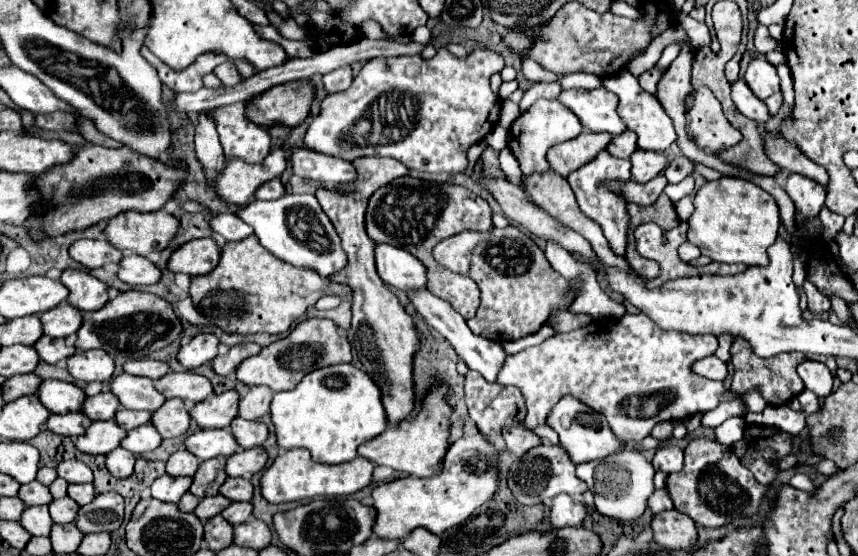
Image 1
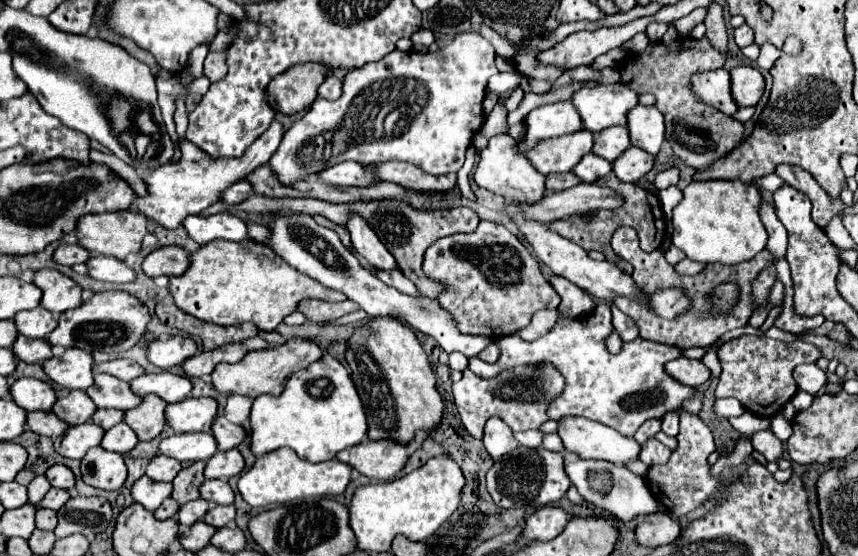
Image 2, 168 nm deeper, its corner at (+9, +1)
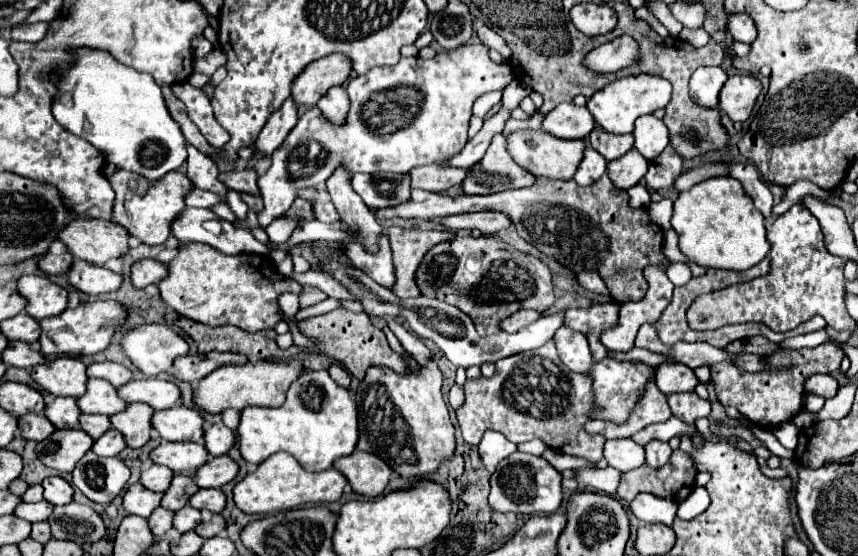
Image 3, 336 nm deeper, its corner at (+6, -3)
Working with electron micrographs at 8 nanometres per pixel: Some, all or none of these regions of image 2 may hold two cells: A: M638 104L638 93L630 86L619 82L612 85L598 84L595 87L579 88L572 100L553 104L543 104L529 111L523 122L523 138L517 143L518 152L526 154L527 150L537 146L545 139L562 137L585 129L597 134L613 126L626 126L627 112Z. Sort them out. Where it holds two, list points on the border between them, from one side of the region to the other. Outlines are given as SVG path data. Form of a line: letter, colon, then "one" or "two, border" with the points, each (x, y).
A: two, border (571, 100), (570, 102), (578, 113), (584, 128)

